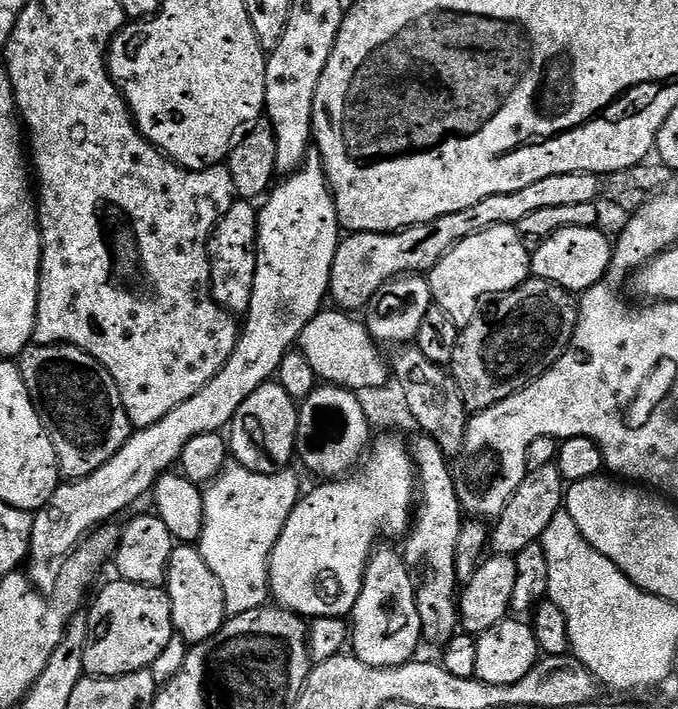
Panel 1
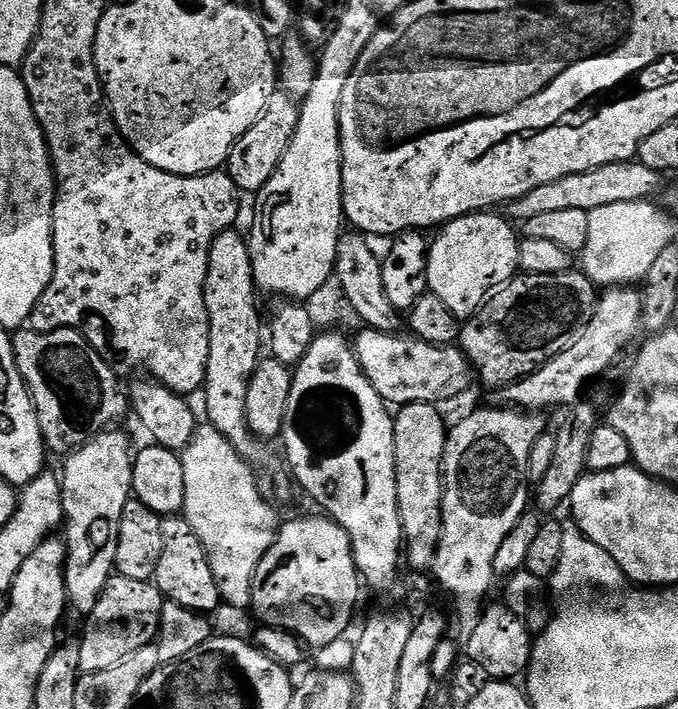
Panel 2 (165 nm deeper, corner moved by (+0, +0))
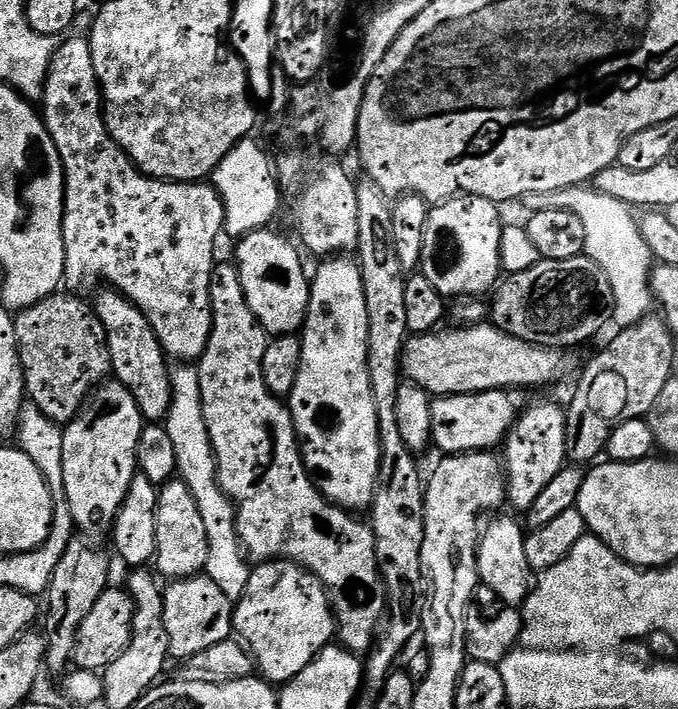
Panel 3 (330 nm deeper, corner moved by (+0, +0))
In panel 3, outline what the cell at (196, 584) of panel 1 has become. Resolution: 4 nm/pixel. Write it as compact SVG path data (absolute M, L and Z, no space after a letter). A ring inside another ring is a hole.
M173 478L159 489L160 497L158 498L158 506L154 514L154 530L158 534L158 546L156 547L156 558L154 561L154 568L161 577L168 576L169 581L184 580L188 576L199 576L208 567L208 559L210 558L210 538L206 538L206 525L202 522L202 513L198 510L198 502L194 500L194 494L190 492L190 486L186 486L184 481L179 478Z

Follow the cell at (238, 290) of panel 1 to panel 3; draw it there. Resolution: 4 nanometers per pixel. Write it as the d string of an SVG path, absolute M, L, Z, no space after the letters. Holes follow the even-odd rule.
M217 263L212 270L212 281L210 282L210 302L212 303L212 333L208 339L208 345L204 353L200 355L198 367L200 369L200 389L202 390L202 414L206 422L206 430L210 434L212 449L216 455L216 477L220 483L220 488L228 495L236 509L236 533L240 536L240 543L247 555L256 562L267 562L269 560L293 560L295 564L300 564L303 568L320 579L320 583L325 588L335 593L334 611L336 614L336 626L338 629L338 640L343 647L353 654L364 654L371 649L376 642L376 637L382 628L382 621L386 616L388 597L384 581L380 578L380 567L376 557L376 539L372 533L371 523L355 520L353 513L349 509L341 508L339 504L325 498L319 488L316 487L315 479L308 467L304 464L304 453L300 437L296 435L296 427L292 421L292 412L287 403L281 397L270 394L266 390L266 381L262 379L262 354L266 354L266 346L269 342L269 335L260 327L260 323L254 318L254 310L246 302L246 294L242 290L242 278L240 277L239 267L235 263Z

